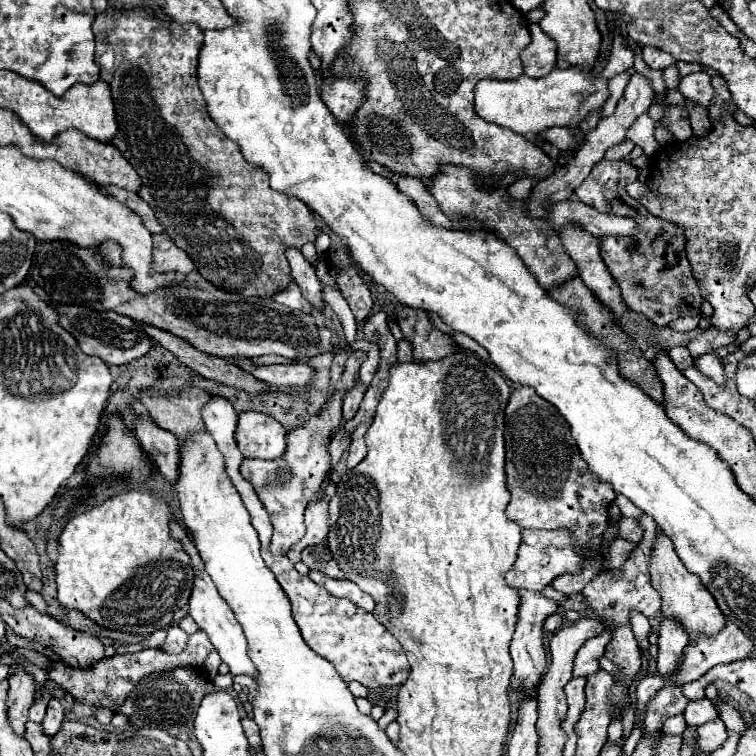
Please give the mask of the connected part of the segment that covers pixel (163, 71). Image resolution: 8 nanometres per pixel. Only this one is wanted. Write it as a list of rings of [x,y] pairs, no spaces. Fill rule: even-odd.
[[[108,5],[108,9],[96,17],[92,31],[96,37],[96,55],[112,51],[116,59],[110,87],[120,131],[112,145],[120,149],[142,177],[138,195],[154,209],[164,231],[192,257],[200,275],[224,291],[268,297],[286,287],[290,281],[290,265],[284,255],[286,247],[302,247],[306,241],[314,241],[318,225],[312,211],[300,203],[300,199],[274,191],[268,173],[248,163],[238,143],[228,141],[208,115],[196,75],[202,29],[194,23],[178,25],[174,21],[166,27],[166,21],[156,17],[148,7],[120,11]]]

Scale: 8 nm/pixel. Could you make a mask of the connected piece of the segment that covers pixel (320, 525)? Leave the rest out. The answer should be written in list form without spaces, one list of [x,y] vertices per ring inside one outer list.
[[[320,495],[318,499],[314,499],[306,507],[306,513],[304,513],[306,535],[296,545],[292,545],[290,551],[286,553],[292,563],[298,563],[300,561],[300,551],[306,545],[318,545],[318,543],[324,543],[326,541],[326,537],[328,537],[328,521],[330,521],[328,503],[330,503],[330,499],[324,497],[324,495]]]

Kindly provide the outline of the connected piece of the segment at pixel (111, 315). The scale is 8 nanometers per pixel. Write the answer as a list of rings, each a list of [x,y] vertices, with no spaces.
[[[60,303],[52,305],[60,313],[60,325],[78,339],[80,349],[88,355],[104,359],[108,365],[124,365],[134,359],[140,359],[152,347],[152,341],[148,339],[144,329],[126,315],[116,315],[114,311],[94,311],[80,305],[60,305]]]

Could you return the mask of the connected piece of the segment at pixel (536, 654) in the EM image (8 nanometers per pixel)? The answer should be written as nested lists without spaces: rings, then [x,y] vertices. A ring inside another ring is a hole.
[[[518,589],[520,595],[520,611],[518,611],[518,623],[516,623],[516,631],[512,637],[512,645],[510,645],[510,655],[514,661],[514,677],[512,677],[512,687],[516,687],[520,691],[526,693],[534,693],[534,687],[540,681],[540,675],[546,667],[546,651],[542,645],[542,621],[558,611],[556,601],[548,599],[546,595],[542,595],[542,591],[528,591],[528,589]]]

